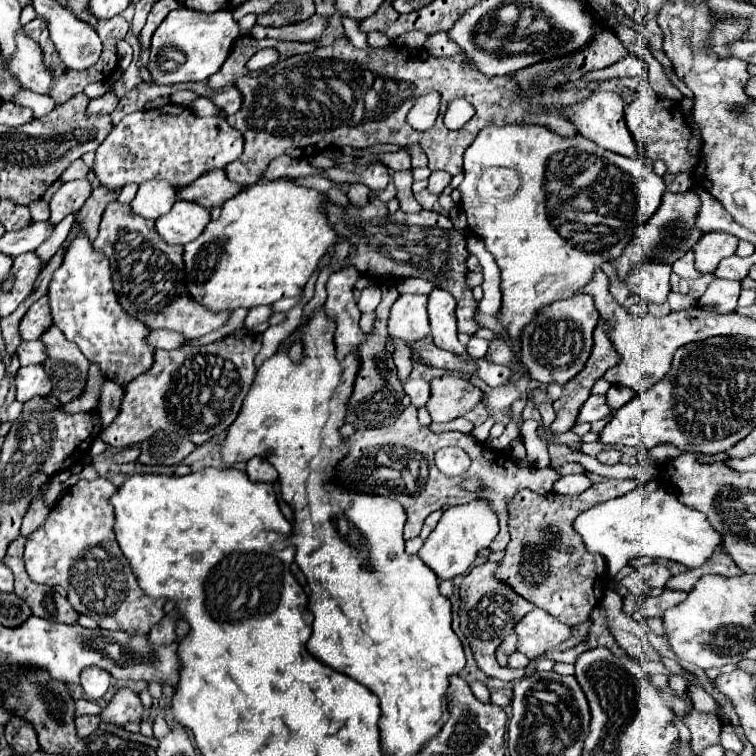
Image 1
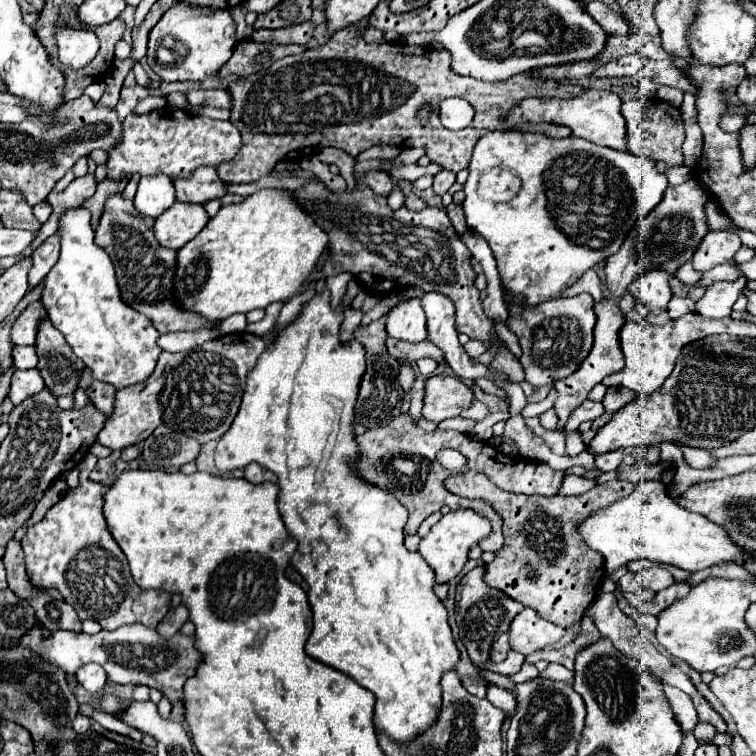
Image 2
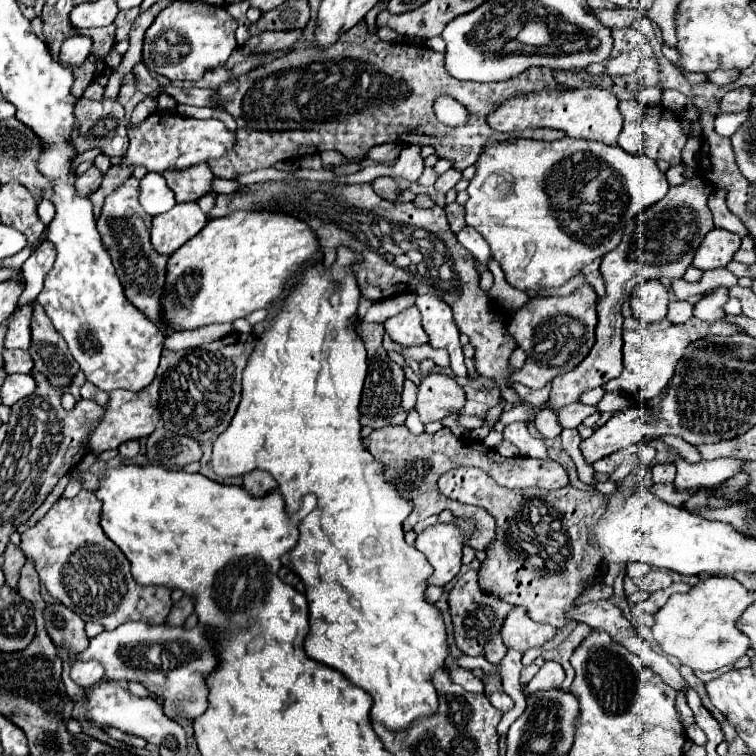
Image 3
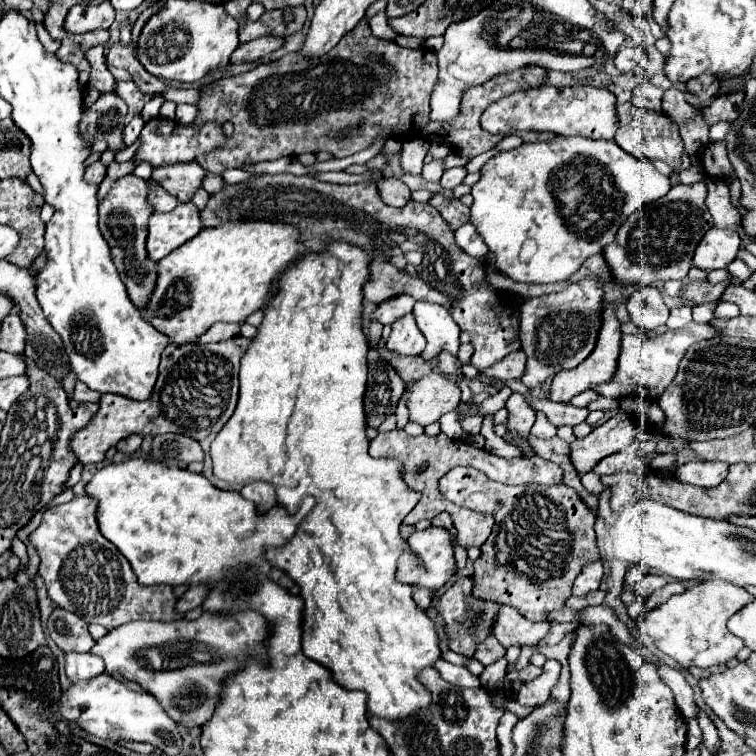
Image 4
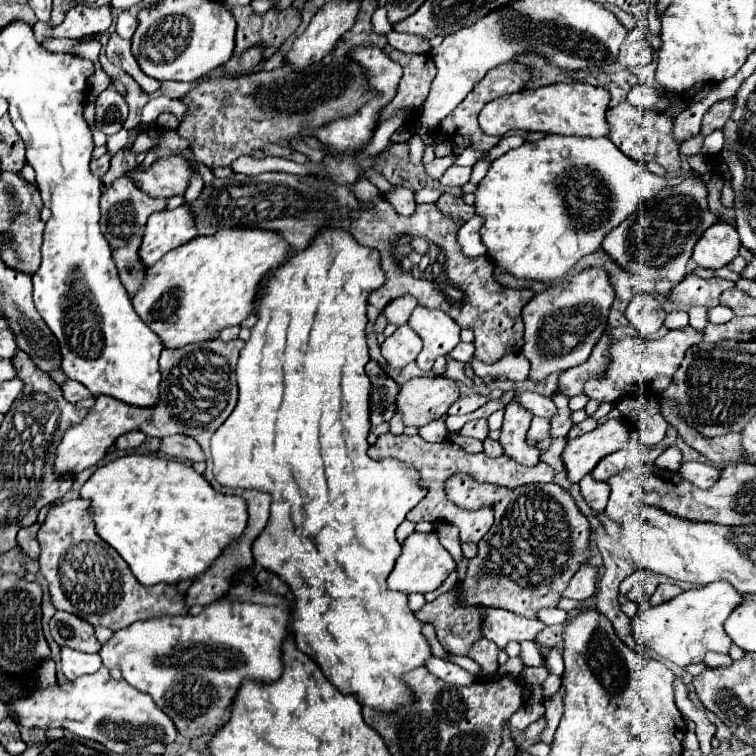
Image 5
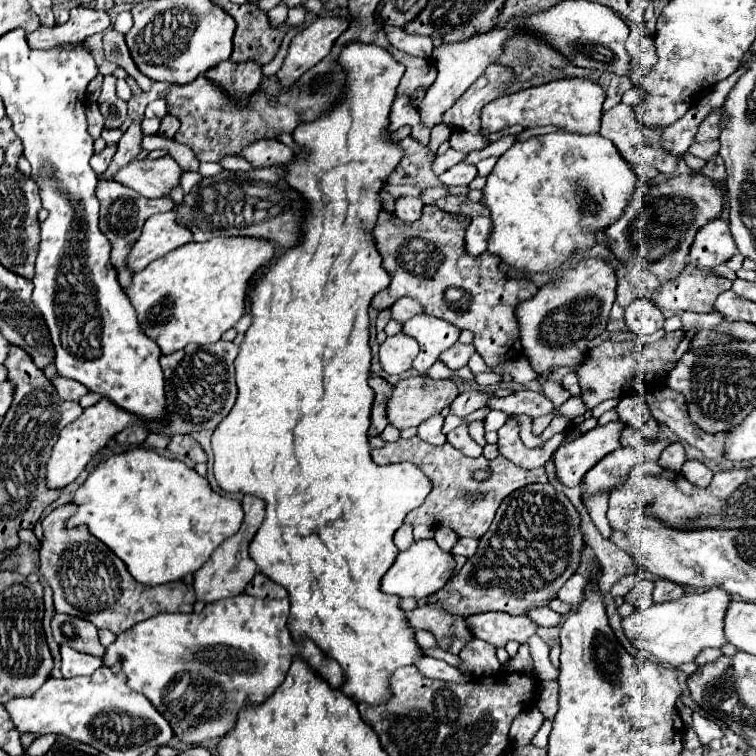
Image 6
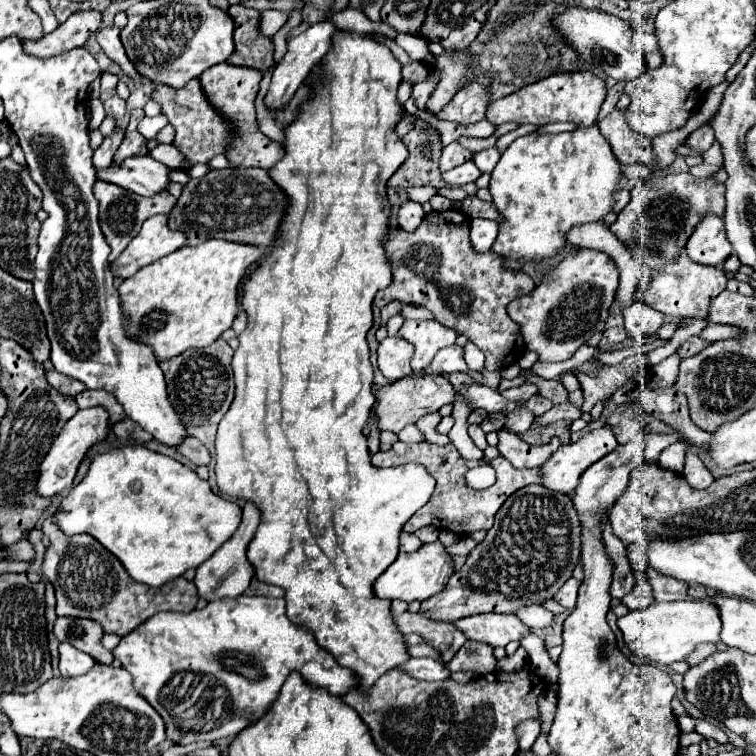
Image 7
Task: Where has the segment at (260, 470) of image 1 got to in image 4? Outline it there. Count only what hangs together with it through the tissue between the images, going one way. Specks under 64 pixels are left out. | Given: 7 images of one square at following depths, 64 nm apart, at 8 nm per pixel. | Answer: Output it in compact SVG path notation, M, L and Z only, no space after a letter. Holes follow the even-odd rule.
M252 482L246 484L240 492L246 500L252 500L256 504L256 508L260 510L260 514L266 514L272 504L276 502L276 494L272 490L272 486L268 486L268 482Z

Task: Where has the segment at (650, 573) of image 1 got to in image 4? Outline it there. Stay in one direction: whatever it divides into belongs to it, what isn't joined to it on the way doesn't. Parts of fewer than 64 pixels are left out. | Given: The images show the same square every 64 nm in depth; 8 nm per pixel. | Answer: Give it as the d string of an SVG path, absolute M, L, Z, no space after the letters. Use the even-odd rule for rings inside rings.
M646 574L636 586L634 586L634 594L640 602L644 602L654 590L658 590L660 586L664 586L668 580L662 578L662 576L656 576L656 574Z

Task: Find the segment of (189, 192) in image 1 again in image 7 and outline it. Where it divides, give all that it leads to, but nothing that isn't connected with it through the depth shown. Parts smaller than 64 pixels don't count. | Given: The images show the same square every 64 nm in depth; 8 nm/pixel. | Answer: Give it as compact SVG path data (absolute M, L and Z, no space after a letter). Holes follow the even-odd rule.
M130 156L120 164L110 164L104 170L96 170L96 178L126 188L140 196L152 196L168 186L168 168L158 160L146 156Z

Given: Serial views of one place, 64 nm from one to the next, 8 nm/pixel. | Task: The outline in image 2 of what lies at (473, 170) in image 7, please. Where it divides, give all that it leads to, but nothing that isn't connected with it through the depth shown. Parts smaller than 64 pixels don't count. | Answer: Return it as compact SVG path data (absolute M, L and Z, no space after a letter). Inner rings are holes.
M444 170L444 172L440 172L440 174L434 176L432 188L434 188L434 192L436 192L438 196L442 196L442 194L448 192L448 188L450 188L454 182L456 182L456 174L450 172L450 170Z

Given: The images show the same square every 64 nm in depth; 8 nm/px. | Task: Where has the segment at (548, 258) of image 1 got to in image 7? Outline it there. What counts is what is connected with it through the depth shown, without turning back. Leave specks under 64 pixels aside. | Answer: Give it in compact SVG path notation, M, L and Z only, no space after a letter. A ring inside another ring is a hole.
M582 126L580 130L564 134L534 132L516 138L496 164L488 186L492 192L494 206L504 216L492 250L512 260L542 260L554 256L556 250L568 246L564 232L584 222L600 222L608 212L612 212L612 194L620 190L620 180L620 164L616 164L616 160L612 158L612 150L604 142L604 136L600 134L598 126Z

